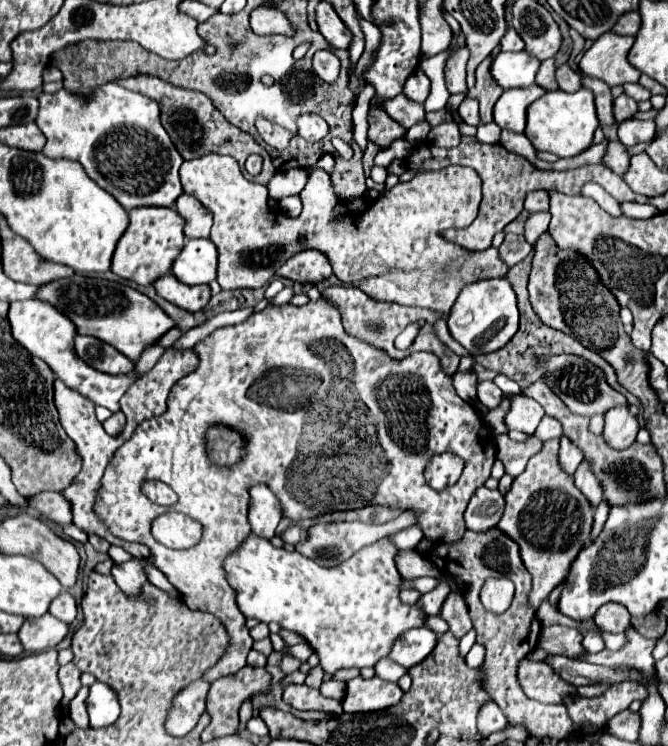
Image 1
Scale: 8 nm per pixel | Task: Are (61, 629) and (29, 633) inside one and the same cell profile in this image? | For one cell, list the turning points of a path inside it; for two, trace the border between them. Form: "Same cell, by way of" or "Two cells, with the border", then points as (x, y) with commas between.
Same cell, by way of (44, 634)

